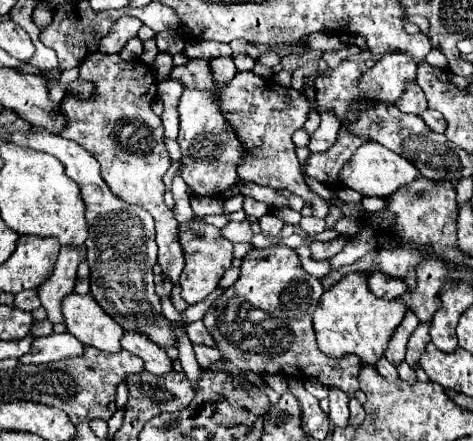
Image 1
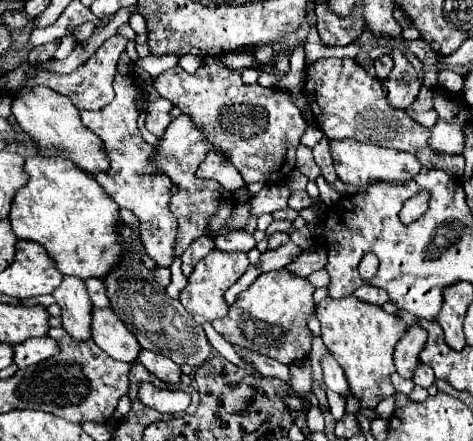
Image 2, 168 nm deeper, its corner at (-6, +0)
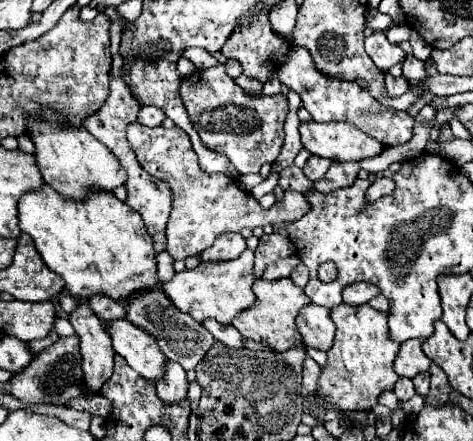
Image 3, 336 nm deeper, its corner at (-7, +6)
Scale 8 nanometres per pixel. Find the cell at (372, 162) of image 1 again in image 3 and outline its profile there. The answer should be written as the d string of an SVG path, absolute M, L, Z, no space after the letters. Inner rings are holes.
M301 122L299 126L303 146L333 162L361 162L365 158L379 156L385 148L377 140L371 140L355 126L347 122Z

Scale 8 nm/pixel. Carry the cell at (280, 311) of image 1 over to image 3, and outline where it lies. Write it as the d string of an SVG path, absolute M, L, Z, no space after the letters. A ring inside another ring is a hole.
M279 278L279 280L255 280L253 284L253 292L257 296L255 304L241 310L235 320L231 322L245 338L261 342L265 346L275 348L277 352L295 348L301 344L301 336L295 328L295 316L299 314L299 310L307 304L311 304L309 296L303 292L303 288L295 286L291 278Z

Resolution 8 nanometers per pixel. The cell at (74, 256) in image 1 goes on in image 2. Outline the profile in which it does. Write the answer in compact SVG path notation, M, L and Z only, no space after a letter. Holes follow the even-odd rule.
M64 276L62 284L52 294L62 308L62 328L76 340L90 340L92 302L84 282L74 276Z

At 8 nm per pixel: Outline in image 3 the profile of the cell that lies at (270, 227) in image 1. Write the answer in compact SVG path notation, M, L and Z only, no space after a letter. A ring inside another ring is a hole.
M279 232L263 234L259 238L259 246L255 250L255 266L253 266L255 278L261 278L263 276L263 270L271 262L275 262L279 258L285 258L285 256L291 256L293 252L295 252L295 246L291 244L289 236L279 234Z

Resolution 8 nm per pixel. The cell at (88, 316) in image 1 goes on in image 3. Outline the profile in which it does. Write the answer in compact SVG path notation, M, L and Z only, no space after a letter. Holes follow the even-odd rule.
M125 318L109 320L105 330L111 336L113 350L123 356L135 372L149 380L159 380L159 376L163 376L163 364L167 358L159 352L155 338L141 328L135 328L135 324Z

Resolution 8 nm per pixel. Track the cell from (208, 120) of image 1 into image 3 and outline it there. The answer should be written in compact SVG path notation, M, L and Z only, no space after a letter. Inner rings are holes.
M131 124L127 128L127 138L137 154L139 164L151 176L167 182L173 190L173 212L167 224L167 252L173 260L183 260L191 254L199 254L213 244L213 240L223 232L241 232L243 228L257 228L265 224L281 224L301 220L309 212L309 202L299 192L285 192L283 202L273 204L273 208L263 210L257 200L243 192L239 184L225 174L203 174L195 162L195 152L189 136L173 126L171 130L157 126L147 128L143 124Z

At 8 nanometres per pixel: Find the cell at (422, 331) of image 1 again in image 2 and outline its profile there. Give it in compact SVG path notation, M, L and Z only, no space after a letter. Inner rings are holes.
M420 364L418 366L418 370L414 372L414 384L418 384L418 386L422 386L422 388L428 388L428 386L432 386L434 384L434 380L436 380L436 376L434 376L434 372L432 372L432 368L430 366L426 366L426 364Z

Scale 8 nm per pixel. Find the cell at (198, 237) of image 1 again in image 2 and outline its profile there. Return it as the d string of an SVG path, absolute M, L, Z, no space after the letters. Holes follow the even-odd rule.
M212 250L208 256L204 256L194 272L188 276L188 284L186 288L180 292L180 302L182 306L186 308L186 312L198 322L198 324L204 324L204 322L214 322L218 318L224 318L228 314L228 304L224 300L224 292L246 272L246 268L250 266L248 262L248 256L246 254L240 254L240 252L218 252L218 250Z

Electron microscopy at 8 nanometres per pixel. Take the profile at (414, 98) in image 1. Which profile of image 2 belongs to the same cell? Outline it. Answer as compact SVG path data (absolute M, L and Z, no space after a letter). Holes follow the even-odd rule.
M398 48L390 56L394 58L394 68L390 72L390 78L382 82L382 90L386 90L386 98L394 108L408 108L418 96L420 80L412 64Z

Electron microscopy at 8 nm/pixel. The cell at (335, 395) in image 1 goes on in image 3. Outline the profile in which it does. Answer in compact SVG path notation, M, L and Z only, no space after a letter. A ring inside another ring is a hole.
M307 304L297 320L297 330L303 336L303 342L307 348L315 348L315 350L323 350L327 352L333 346L333 338L335 338L335 324L329 318L329 310L317 304Z

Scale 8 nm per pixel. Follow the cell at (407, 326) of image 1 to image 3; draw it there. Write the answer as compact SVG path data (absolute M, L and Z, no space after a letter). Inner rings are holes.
M421 338L419 340L405 340L401 344L401 348L397 352L397 358L395 358L395 372L399 376L413 378L415 374L429 370L431 360L423 354L421 344L423 344Z

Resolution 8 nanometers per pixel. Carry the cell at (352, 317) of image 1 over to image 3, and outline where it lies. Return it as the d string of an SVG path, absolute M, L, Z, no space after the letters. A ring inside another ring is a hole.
M341 304L331 308L331 320L335 322L337 332L331 352L327 352L327 364L319 378L317 400L325 410L371 410L377 404L377 396L385 390L391 390L399 380L397 372L393 370L399 342L393 342L389 336L389 312L379 312L369 304Z

